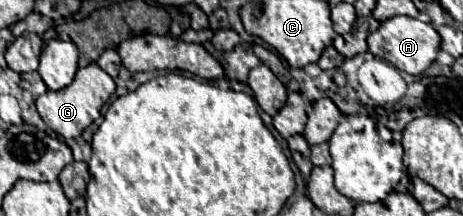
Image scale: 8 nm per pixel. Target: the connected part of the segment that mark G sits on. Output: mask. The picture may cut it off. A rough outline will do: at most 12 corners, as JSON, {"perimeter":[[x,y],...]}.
{"perimeter":[[98,66],[78,68],[70,86],[36,98],[42,120],[78,138],[114,94]]}

